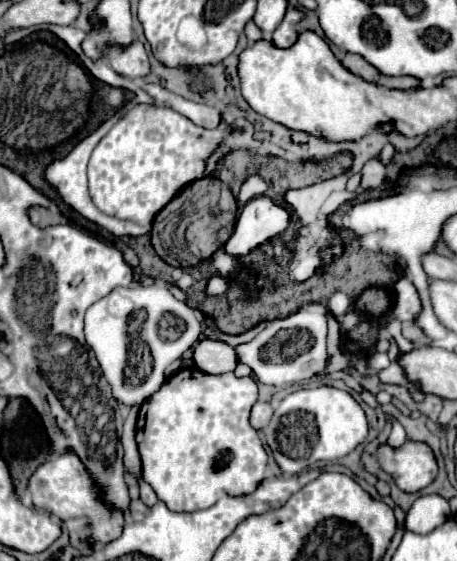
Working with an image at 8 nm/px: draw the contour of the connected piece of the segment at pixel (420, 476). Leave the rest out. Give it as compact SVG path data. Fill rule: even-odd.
M407 441L403 447L379 447L377 459L381 467L393 475L399 489L415 493L431 485L437 477L437 459L427 443Z

